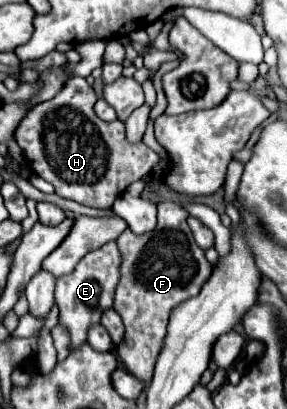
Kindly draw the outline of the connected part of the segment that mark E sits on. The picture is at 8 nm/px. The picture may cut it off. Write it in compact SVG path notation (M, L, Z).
M114 241L86 253L82 261L76 265L76 269L68 275L62 275L56 279L56 303L60 307L60 323L68 327L72 335L72 347L78 347L86 341L88 327L94 323L100 323L102 311L112 307L114 287L118 285L118 247Z

